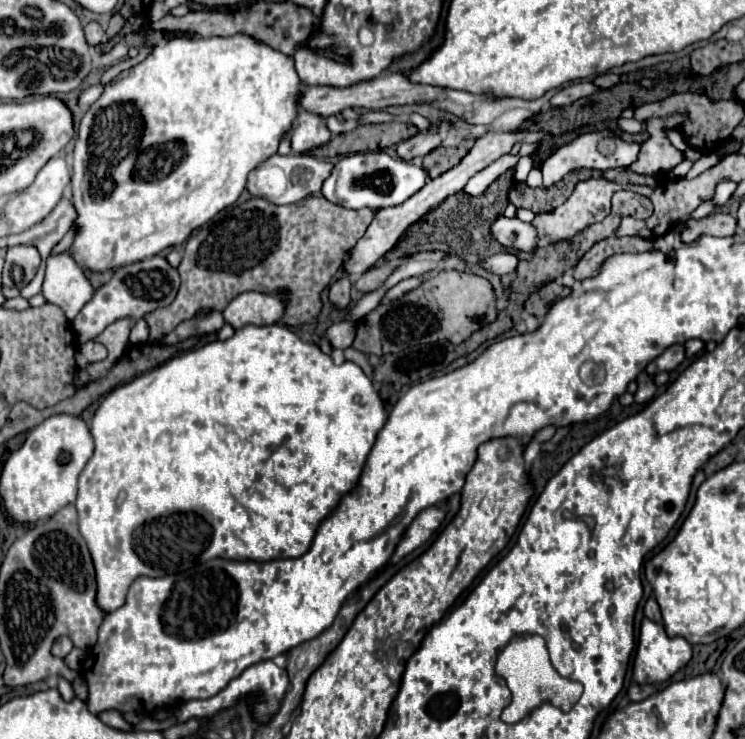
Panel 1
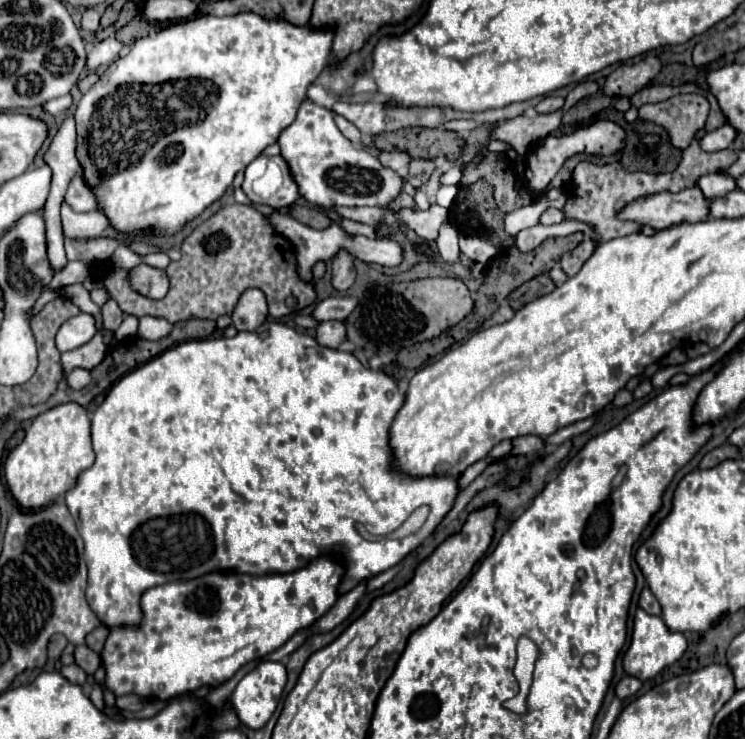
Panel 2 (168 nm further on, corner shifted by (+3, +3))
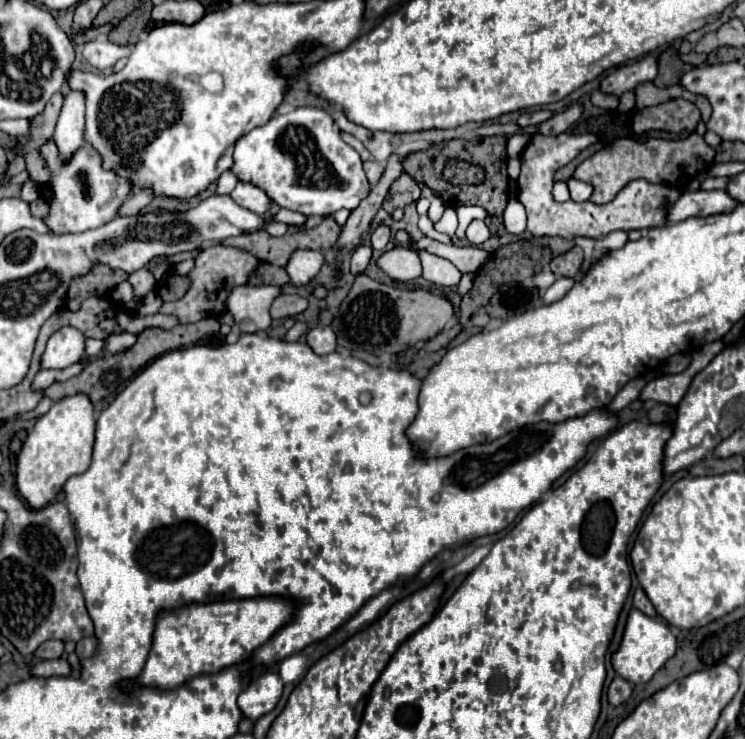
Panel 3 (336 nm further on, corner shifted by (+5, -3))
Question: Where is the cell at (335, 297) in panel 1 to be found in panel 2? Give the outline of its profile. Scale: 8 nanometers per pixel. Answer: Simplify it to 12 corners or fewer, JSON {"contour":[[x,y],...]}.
{"contour":[[341,249],[331,263],[333,287],[345,291],[355,281],[353,257]]}

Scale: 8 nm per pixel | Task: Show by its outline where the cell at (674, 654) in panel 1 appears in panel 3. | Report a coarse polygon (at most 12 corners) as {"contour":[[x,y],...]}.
{"contour":[[631,609],[613,669],[647,683],[673,657],[663,621]]}

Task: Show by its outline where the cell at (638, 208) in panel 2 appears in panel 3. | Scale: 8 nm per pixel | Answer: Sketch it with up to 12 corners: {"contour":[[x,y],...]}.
{"contour":[[535,135],[517,199],[527,229],[605,237],[667,225],[681,191],[643,179],[611,203],[555,203],[553,173],[597,135]]}

